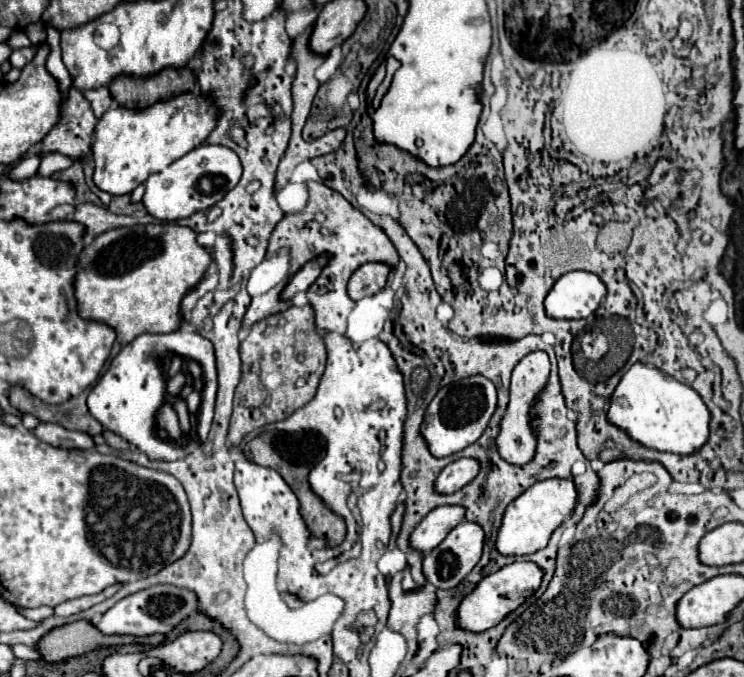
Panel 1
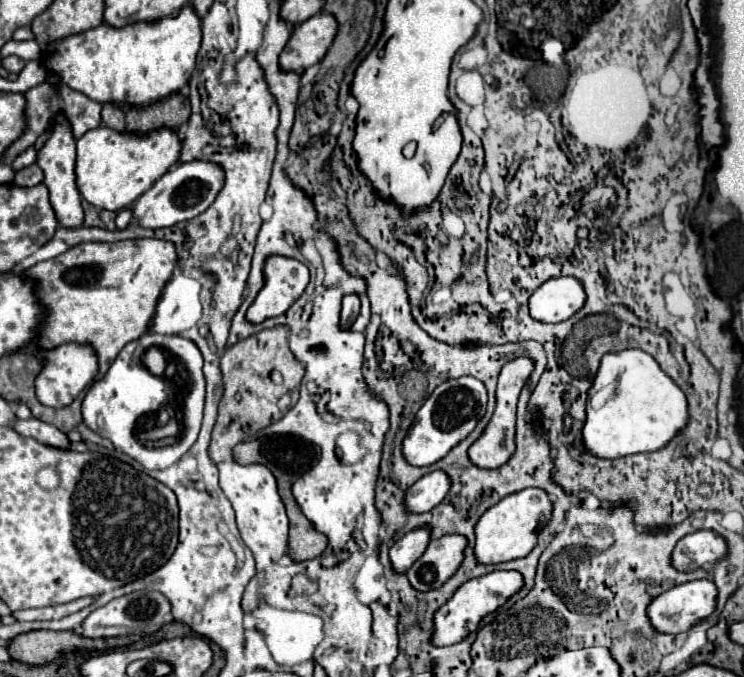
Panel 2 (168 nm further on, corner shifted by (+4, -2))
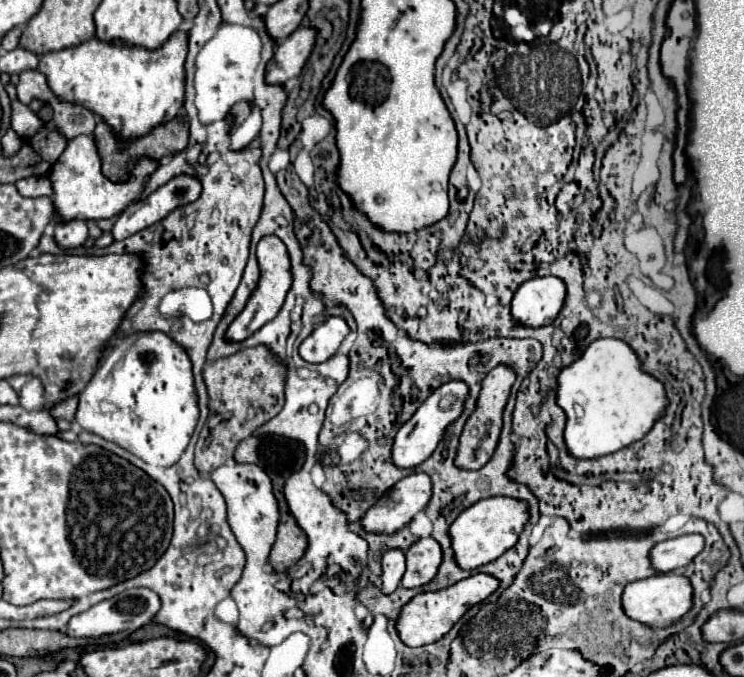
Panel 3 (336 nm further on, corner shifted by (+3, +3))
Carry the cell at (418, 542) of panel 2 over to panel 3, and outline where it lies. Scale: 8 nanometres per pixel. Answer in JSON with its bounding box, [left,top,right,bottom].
[381,548,405,592]

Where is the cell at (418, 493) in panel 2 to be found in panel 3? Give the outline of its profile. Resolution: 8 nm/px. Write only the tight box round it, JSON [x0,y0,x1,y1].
[363,472,433,534]

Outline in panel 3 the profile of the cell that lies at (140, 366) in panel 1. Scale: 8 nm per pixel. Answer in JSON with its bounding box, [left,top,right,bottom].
[75,332,197,466]

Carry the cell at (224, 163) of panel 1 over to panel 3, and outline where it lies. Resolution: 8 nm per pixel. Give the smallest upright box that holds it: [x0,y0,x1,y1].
[113,174,201,240]

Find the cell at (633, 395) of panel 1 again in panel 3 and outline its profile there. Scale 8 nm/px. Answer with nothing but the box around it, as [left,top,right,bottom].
[557,338,669,458]

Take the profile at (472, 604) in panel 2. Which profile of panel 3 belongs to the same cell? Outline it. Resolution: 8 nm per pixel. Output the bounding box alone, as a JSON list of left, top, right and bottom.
[397,574,499,646]

